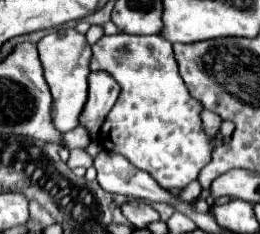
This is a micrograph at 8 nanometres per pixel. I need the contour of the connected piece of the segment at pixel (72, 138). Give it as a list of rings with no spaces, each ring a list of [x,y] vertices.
[[[78,125],[76,129],[64,133],[64,139],[66,139],[64,147],[70,149],[70,151],[72,149],[82,149],[82,147],[86,147],[86,143],[90,143],[90,135],[88,135],[88,129],[84,125]]]

